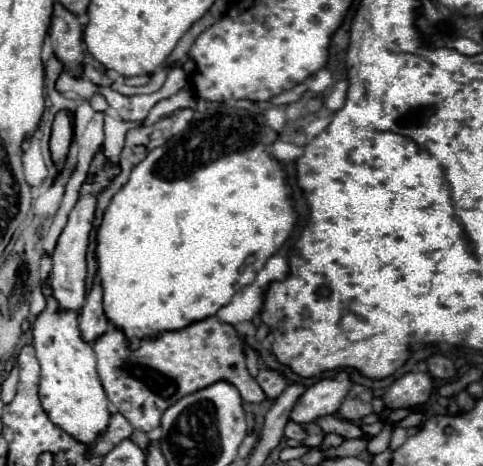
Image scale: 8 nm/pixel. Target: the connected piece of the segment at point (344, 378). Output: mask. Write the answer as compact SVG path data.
M338 372L334 378L324 378L312 384L292 408L290 418L298 424L304 424L304 422L314 422L316 418L326 414L336 414L350 386L352 380L348 372Z

